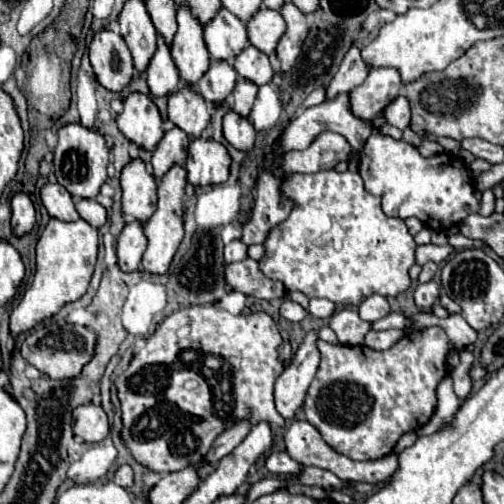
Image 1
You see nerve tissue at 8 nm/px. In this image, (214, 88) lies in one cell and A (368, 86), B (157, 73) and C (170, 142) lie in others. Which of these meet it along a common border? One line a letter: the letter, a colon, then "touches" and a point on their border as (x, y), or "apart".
A: apart
B: apart
C: apart

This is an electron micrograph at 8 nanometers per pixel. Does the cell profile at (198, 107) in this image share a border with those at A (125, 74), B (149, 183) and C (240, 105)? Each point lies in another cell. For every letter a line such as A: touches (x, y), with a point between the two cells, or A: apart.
A: apart
B: apart
C: apart

